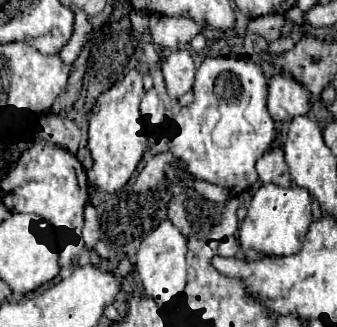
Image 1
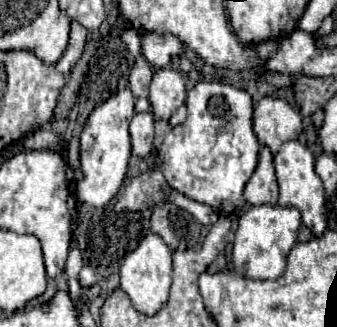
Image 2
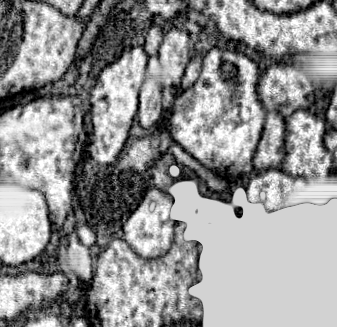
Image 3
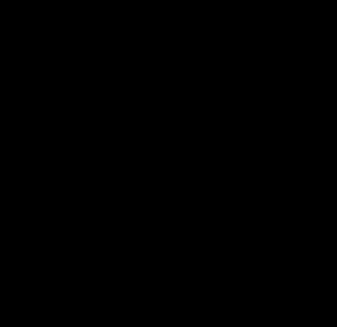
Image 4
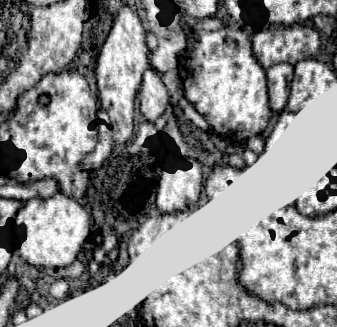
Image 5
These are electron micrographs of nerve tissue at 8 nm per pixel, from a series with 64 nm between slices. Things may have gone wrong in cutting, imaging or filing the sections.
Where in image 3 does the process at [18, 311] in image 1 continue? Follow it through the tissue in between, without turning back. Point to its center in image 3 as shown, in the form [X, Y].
[12, 296]

